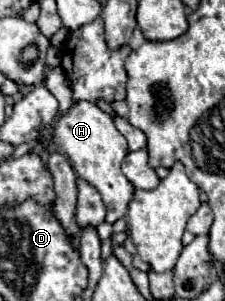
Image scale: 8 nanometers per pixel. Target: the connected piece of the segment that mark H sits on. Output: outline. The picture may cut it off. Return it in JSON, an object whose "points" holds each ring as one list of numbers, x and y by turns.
{"points":[[80,101,70,107,66,115,60,115,54,125,54,137,60,153,68,157,78,177,86,179,92,187,98,189,106,205,106,221,114,223,128,213,128,205,134,197,134,185,122,173,122,161,128,153,124,137,114,127,110,115,106,115,98,105]]}

